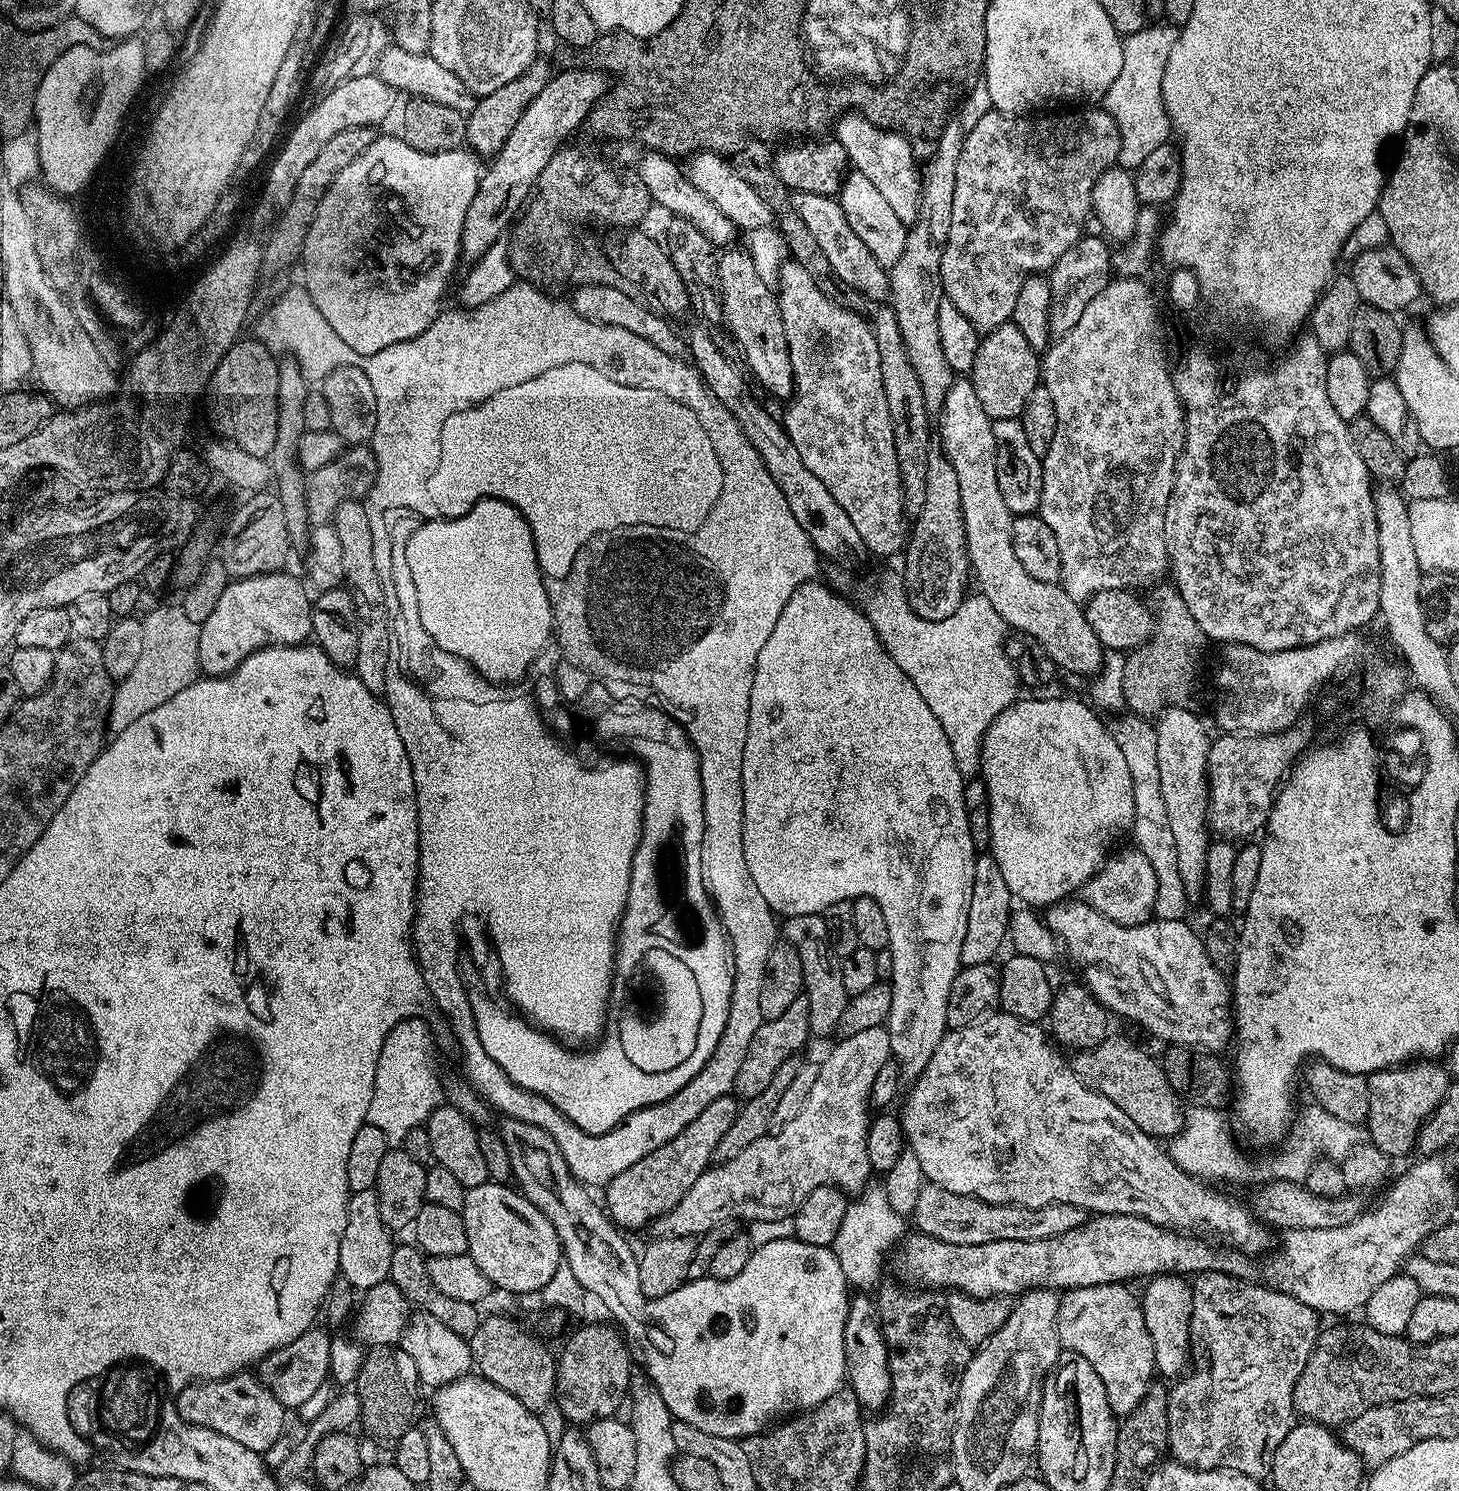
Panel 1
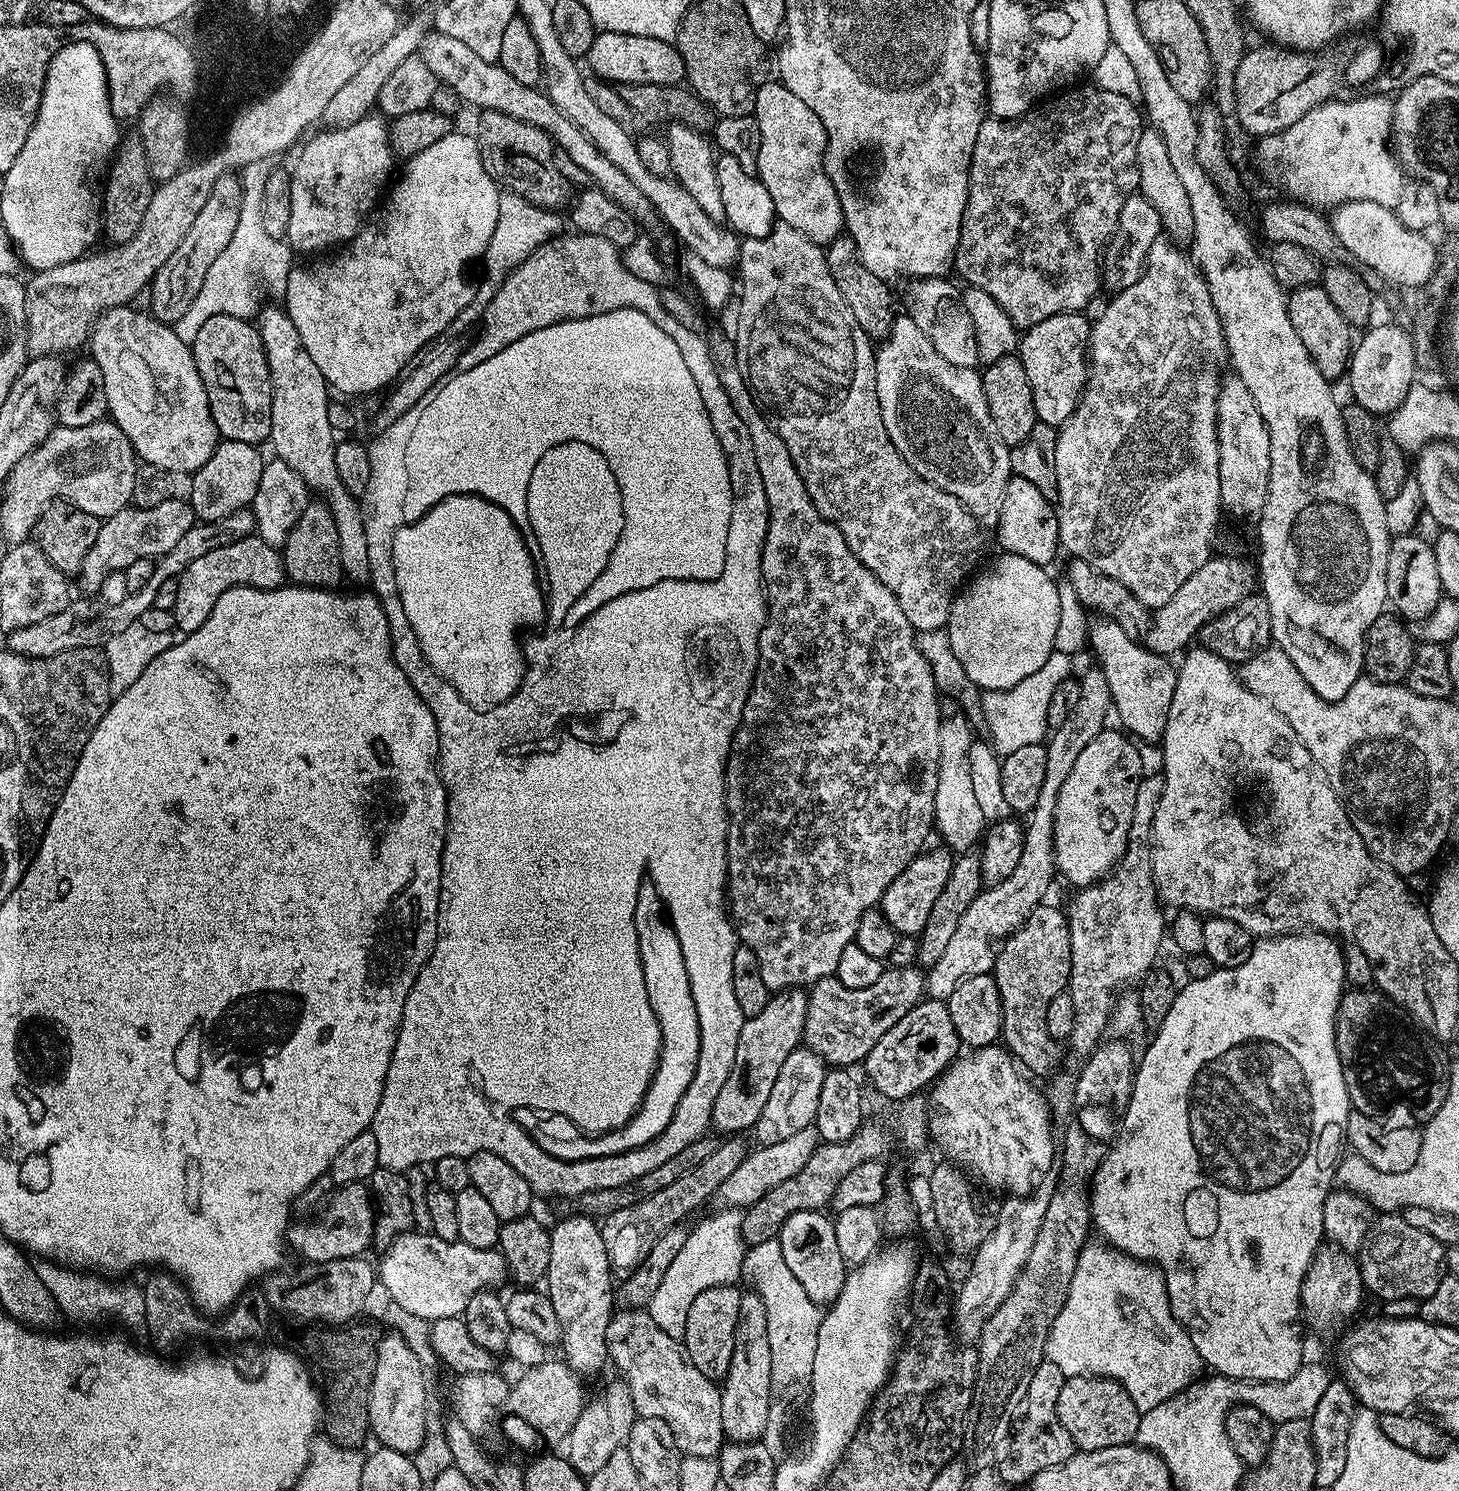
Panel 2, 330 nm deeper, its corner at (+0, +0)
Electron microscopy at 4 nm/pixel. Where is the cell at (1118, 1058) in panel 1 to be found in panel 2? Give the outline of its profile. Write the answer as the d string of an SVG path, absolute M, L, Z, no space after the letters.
M1048 902L1037 906L1024 919L1024 925L999 945L994 975L1002 998L1003 1047L1029 1073L1032 1071L1033 1077L1051 1077L1060 1064L1062 1044L1046 1030L1046 1006L1067 989L1068 977L1072 975L1067 915L1051 908Z

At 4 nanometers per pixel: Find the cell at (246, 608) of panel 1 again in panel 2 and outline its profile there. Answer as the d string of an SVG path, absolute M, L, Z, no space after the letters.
M255 534L242 538L242 542L234 542L230 546L221 546L218 550L210 550L203 558L198 558L186 566L186 570L178 577L178 596L175 599L172 613L176 619L176 628L187 634L198 630L206 618L210 618L210 610L214 610L214 602L226 594L231 588L282 588L285 587L284 557L281 549L270 546Z

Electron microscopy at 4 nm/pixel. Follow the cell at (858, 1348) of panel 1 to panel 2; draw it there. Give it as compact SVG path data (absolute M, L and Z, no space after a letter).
M823 1211L790 1214L790 1218L782 1222L778 1237L786 1267L792 1271L794 1278L798 1278L802 1290L806 1290L813 1302L821 1306L835 1302L850 1271L842 1258L842 1250L838 1250L836 1225L824 1215Z

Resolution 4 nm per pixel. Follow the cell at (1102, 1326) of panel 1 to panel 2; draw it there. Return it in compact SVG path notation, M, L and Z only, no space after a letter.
M1105 1376L1067 1377L1062 1390L1058 1390L1056 1413L1073 1445L1082 1452L1133 1443L1142 1415L1128 1391L1117 1380L1108 1380Z

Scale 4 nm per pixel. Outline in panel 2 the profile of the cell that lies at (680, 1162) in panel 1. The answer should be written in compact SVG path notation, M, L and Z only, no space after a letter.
M803 987L782 988L769 995L766 1006L762 1011L747 1017L738 1034L738 1050L734 1053L734 1066L718 1099L714 1102L712 1111L712 1128L717 1133L744 1134L747 1130L755 1129L762 1109L770 1099L770 1089L778 1078L778 1069L782 1062L794 1051L801 1047L806 1026L806 1006L808 994Z

